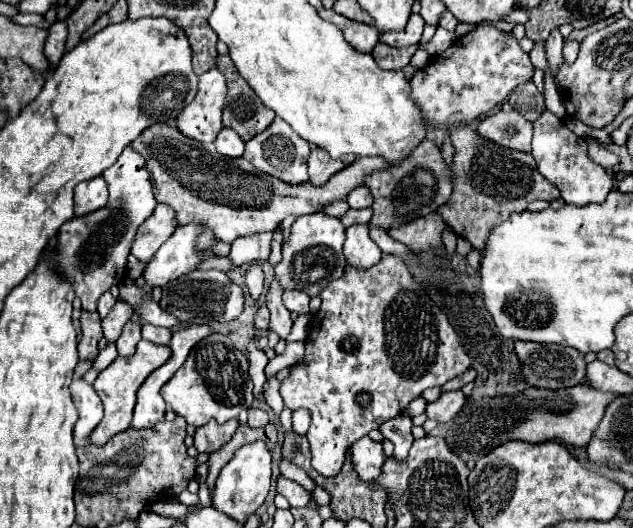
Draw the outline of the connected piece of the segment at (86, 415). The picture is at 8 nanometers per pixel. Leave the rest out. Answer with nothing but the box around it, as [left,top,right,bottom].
[70,378,102,442]

